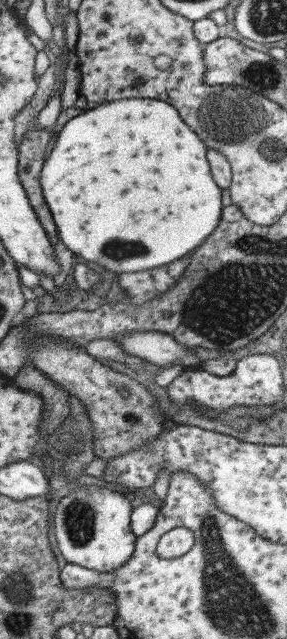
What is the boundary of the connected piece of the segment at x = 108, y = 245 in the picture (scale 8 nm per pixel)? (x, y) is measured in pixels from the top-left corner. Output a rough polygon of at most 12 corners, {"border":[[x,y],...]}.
{"border":[[160,99],[72,118],[44,166],[61,241],[115,273],[192,254],[225,209]]}

